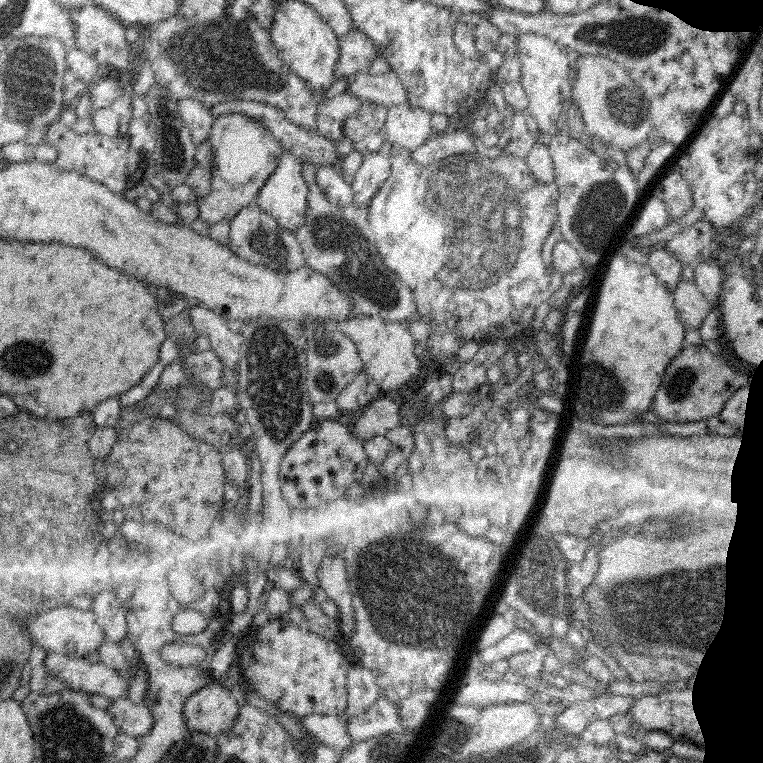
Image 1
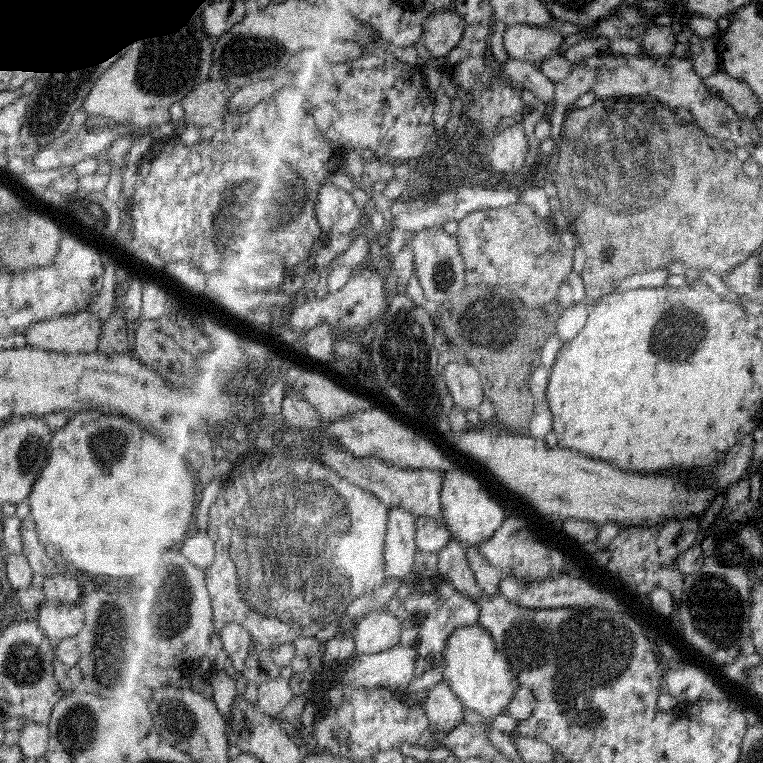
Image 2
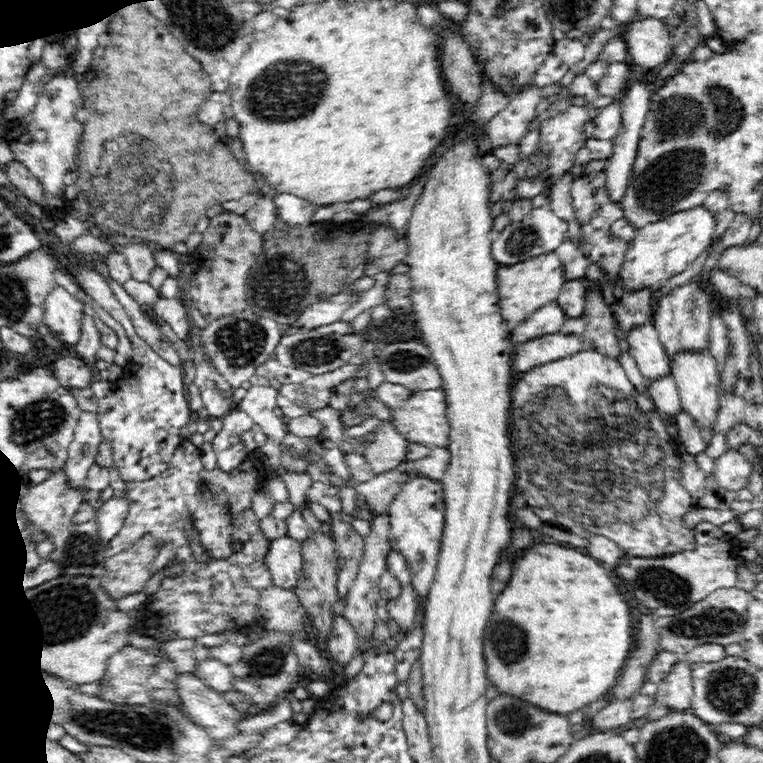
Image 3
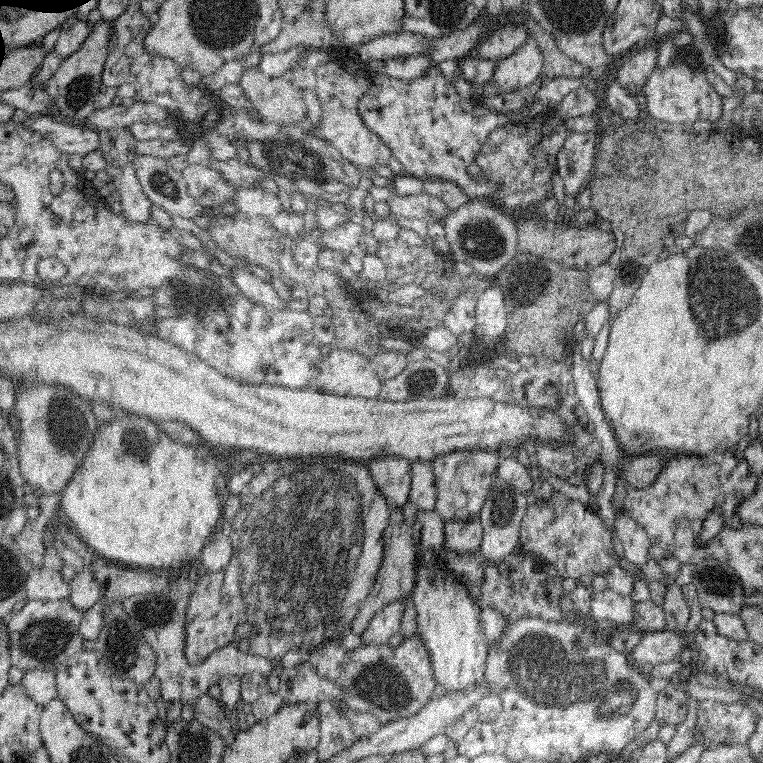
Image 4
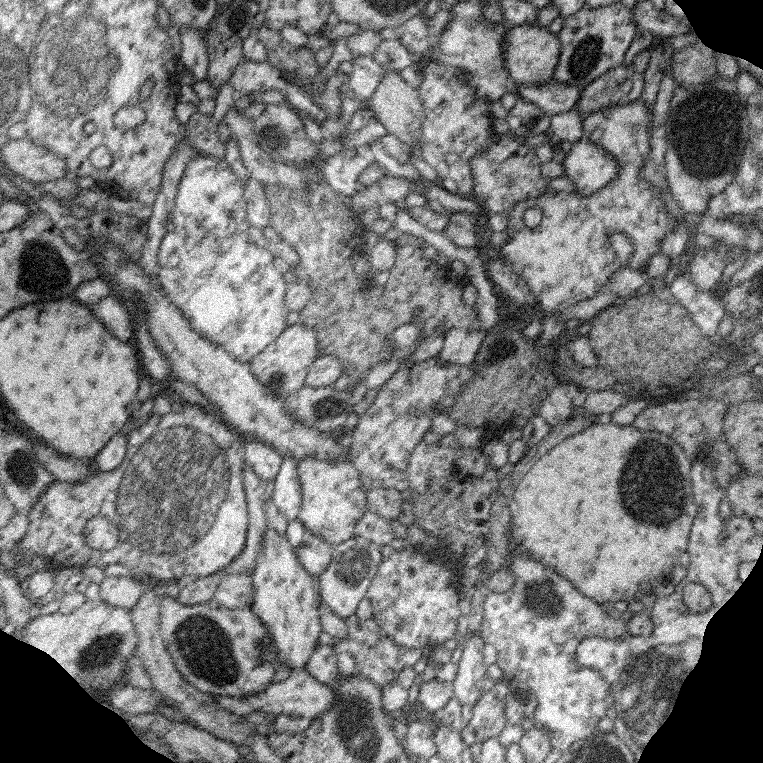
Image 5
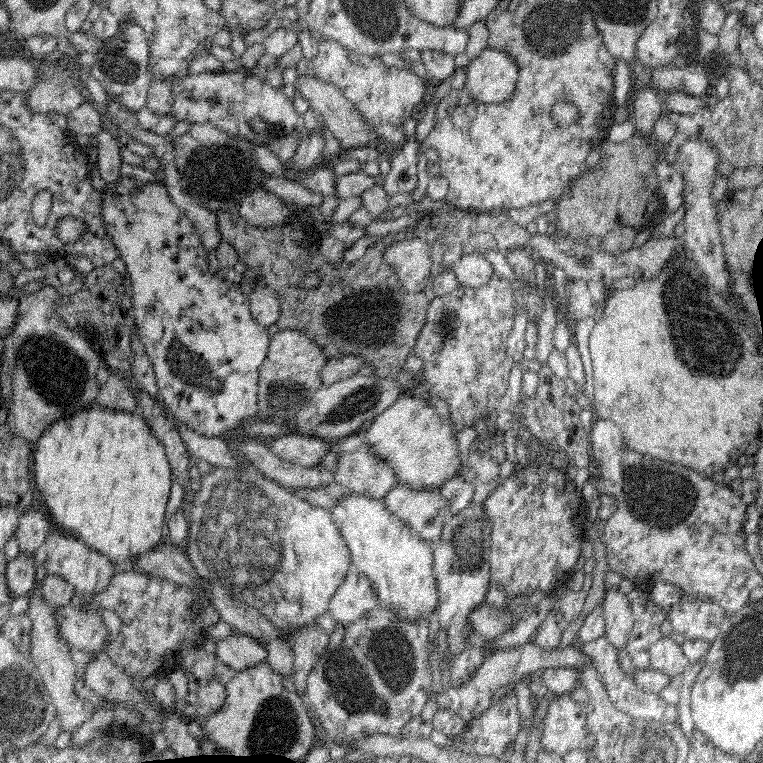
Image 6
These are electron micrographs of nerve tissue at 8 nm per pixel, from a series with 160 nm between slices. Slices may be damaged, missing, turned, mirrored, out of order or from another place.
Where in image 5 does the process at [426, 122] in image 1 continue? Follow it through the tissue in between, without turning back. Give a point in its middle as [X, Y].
[236, 591]

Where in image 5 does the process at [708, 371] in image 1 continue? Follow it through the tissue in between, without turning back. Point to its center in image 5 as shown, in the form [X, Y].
[31, 264]

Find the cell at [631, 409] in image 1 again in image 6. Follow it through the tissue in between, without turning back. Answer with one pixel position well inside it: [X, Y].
[114, 482]

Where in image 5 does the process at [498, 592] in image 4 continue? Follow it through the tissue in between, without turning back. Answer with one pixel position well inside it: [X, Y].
[369, 650]

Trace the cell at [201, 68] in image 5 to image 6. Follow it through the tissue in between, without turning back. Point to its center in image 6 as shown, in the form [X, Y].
[108, 164]

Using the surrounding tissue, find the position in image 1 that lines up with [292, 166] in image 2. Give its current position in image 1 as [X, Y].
[377, 618]

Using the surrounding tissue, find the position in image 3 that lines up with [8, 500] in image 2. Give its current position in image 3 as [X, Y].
[563, 742]

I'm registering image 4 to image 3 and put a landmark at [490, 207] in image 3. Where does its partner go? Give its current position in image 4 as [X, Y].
[545, 467]

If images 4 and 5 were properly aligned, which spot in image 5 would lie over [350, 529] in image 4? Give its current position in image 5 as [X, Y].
[217, 501]

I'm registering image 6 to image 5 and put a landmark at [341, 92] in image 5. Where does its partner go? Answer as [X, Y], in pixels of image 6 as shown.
[256, 97]

